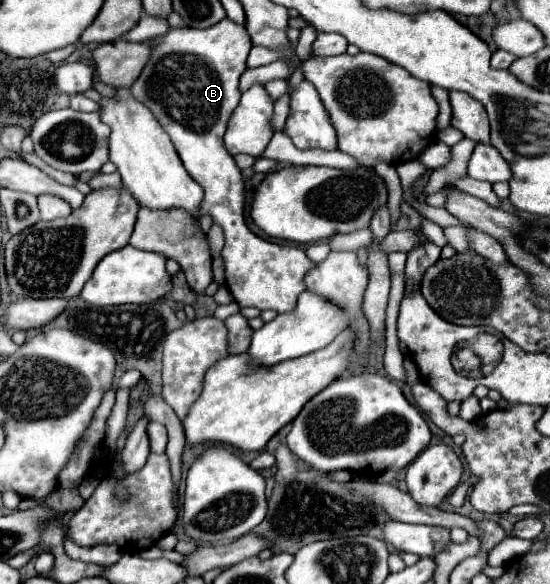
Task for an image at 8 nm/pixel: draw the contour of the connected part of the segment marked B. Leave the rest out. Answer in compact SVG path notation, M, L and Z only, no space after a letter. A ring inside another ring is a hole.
M224 18L222 22L198 30L198 28L170 28L164 36L150 38L148 44L152 46L150 58L136 78L136 82L130 86L132 96L150 108L150 112L156 116L156 120L162 124L162 128L168 132L174 150L178 152L186 172L204 188L204 204L202 214L212 214L212 220L222 226L224 230L224 248L222 258L226 262L226 288L232 292L234 300L240 306L254 306L258 310L276 310L276 312L292 312L296 308L298 296L306 290L304 276L308 270L316 268L316 262L310 262L304 250L288 244L276 244L266 242L252 234L244 222L244 182L240 176L240 168L236 166L234 158L224 150L224 130L226 120L232 116L234 108L240 102L240 90L238 80L240 74L246 70L246 58L252 48L252 40L248 38L248 32L232 22L230 18Z

